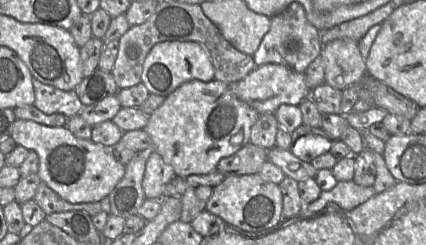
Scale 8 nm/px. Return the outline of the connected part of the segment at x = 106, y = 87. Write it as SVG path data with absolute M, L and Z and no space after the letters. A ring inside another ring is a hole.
M99 68L84 77L74 89L84 106L93 105L107 96L116 95L118 90L112 73Z

